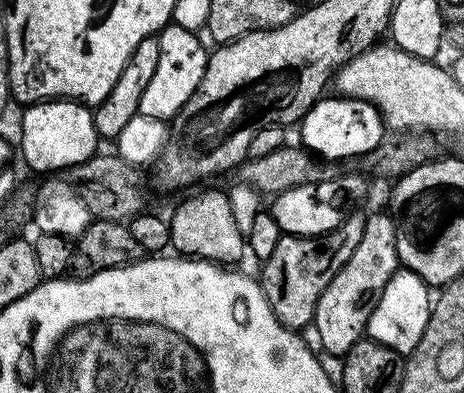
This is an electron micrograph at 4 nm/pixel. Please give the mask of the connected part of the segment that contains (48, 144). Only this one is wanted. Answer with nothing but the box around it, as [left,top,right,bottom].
[18,100,98,174]

